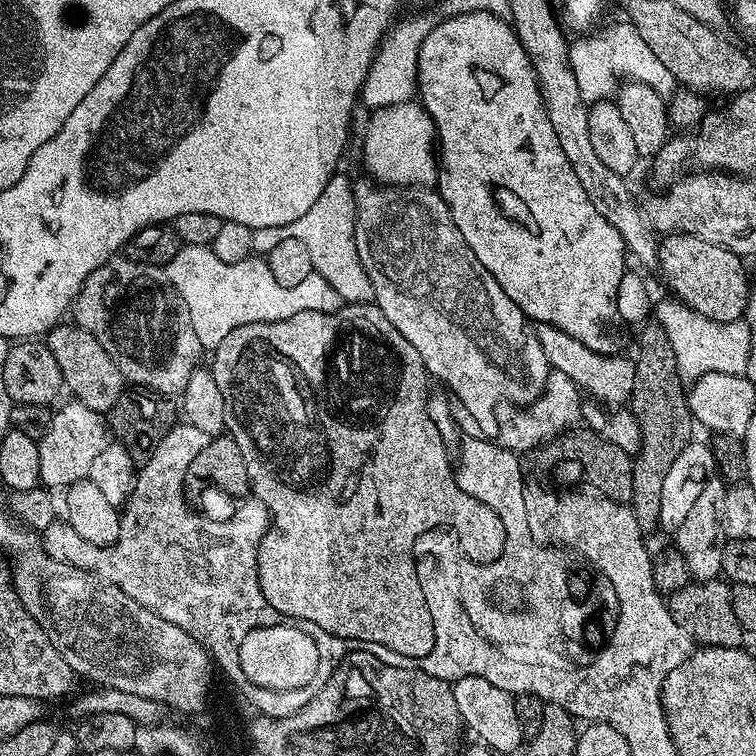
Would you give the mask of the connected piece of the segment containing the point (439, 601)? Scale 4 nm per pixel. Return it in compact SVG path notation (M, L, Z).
M451 551L442 555L423 553L420 561L420 580L423 581L422 594L426 598L426 607L430 610L430 618L434 628L434 650L426 654L418 662L418 666L426 674L434 674L434 678L442 678L455 682L467 676L486 678L486 682L494 682L502 690L518 697L526 694L533 687L534 675L527 666L512 661L497 645L484 639L467 616L460 600L460 589L454 583L454 573L458 568Z

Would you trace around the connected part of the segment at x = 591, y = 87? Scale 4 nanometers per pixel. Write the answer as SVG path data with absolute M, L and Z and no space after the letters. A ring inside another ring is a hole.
M630 22L623 23L612 24L609 28L602 29L601 32L593 31L569 43L569 64L572 67L574 78L577 79L581 98L585 102L607 101L617 87L616 76L628 76L624 78L650 86L665 98L671 97L674 92L674 81L670 70L666 70L666 66L658 62L654 50L650 50L650 46L642 42L642 34L638 34L634 25Z

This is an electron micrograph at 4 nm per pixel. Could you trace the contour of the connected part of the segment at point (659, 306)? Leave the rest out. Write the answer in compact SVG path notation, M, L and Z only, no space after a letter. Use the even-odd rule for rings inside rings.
M675 298L660 299L654 306L655 321L666 330L666 336L674 349L676 368L679 370L680 379L691 382L702 374L726 373L745 375L748 371L750 330L743 319L731 322L715 322L698 314L694 310Z

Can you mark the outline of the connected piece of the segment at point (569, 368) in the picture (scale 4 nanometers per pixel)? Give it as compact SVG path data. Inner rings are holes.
M548 323L536 324L536 337L542 342L542 350L545 351L549 367L556 372L566 374L572 382L578 385L587 395L592 394L593 399L600 401L608 406L622 406L630 399L633 390L634 370L636 369L635 361L631 357L624 357L624 354L613 354L611 356L602 356L596 351L590 350L589 347L582 345L577 339L571 338L564 331L558 330Z

